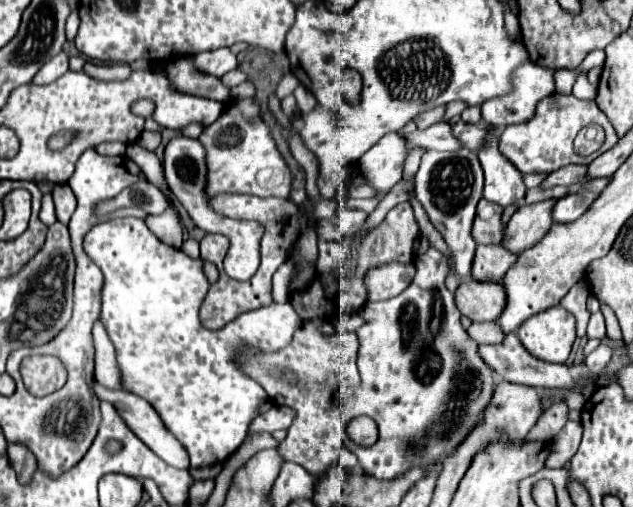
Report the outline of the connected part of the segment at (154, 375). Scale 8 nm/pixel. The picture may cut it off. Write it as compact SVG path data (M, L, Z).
M126 217L126 219L112 219L112 221L106 221L106 223L100 223L96 225L84 239L84 251L92 257L92 261L102 269L104 273L104 287L102 287L102 313L100 313L100 321L116 349L116 359L118 359L118 369L120 369L120 381L122 381L122 389L128 391L128 393L134 393L142 399L146 399L160 415L160 419L164 421L166 429L184 445L184 449L188 451L190 455L190 467L192 469L198 469L198 467L210 467L210 465L218 465L218 463L224 463L246 439L246 433L248 433L248 425L252 423L252 419L258 415L258 407L268 401L268 395L266 391L254 381L250 379L248 375L244 373L238 373L238 367L236 367L235 358L239 350L244 346L254 347L262 351L262 345L264 345L264 351L276 351L276 349L282 349L286 347L286 343L290 343L292 335L294 335L294 327L298 327L298 315L294 309L290 309L288 303L284 305L278 305L278 303L272 303L268 307L262 307L262 309L254 309L254 311L246 311L242 315L238 315L232 323L226 323L222 329L206 329L202 323L200 323L200 317L198 317L198 311L200 311L200 305L210 289L210 281L206 279L204 271L202 271L202 259L192 259L188 257L186 253L182 253L180 249L174 249L166 243L162 243L148 227L142 219L136 219L136 217Z

